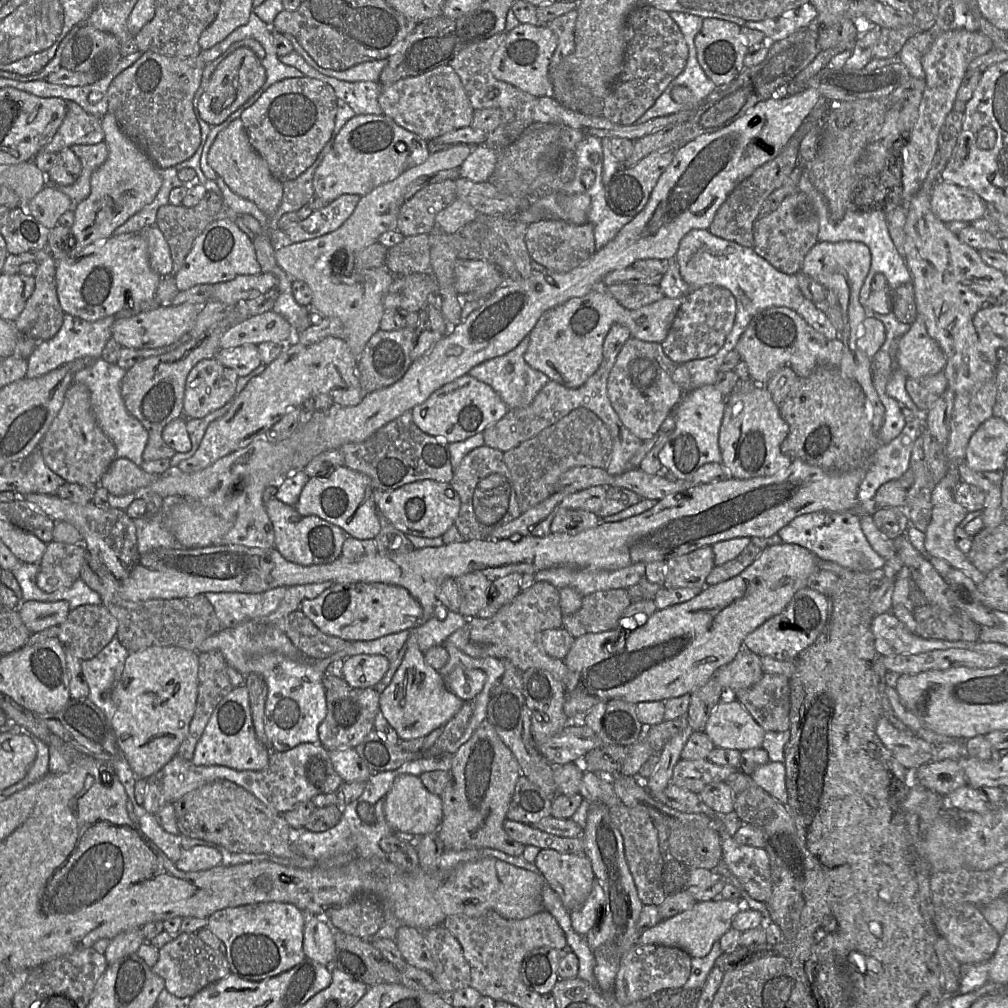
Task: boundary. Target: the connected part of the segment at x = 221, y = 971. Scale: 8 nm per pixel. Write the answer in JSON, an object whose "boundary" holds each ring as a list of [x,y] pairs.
{"boundary":[[[178,934],[170,943],[160,948],[157,963],[151,970],[163,979],[165,989],[178,998],[192,997],[231,973],[225,955],[207,946],[196,934]]]}

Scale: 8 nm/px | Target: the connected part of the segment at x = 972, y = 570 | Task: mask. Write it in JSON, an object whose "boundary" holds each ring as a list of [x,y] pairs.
{"boundary":[[[950,463],[950,469],[946,476],[936,485],[932,493],[932,516],[931,521],[925,533],[925,549],[930,556],[934,556],[946,561],[952,568],[963,571],[971,580],[978,586],[985,579],[985,574],[980,572],[969,560],[968,556],[961,552],[956,546],[954,541],[954,532],[956,527],[964,520],[967,515],[966,509],[955,500],[955,487],[958,483],[962,482],[957,468],[952,467]]]}

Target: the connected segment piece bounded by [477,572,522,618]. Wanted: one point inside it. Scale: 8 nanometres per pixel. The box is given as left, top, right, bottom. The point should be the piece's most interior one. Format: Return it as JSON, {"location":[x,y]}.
{"location":[506,588]}

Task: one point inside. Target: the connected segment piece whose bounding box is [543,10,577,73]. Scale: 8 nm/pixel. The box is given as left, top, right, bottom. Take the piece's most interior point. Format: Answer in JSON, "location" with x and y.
{"location":[563,27]}

